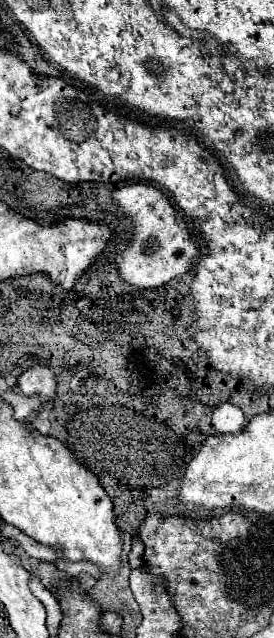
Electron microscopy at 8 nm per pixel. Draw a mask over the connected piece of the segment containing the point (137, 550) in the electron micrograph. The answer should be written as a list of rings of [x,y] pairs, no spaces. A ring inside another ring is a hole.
[[[135,537],[132,542],[131,550],[128,554],[128,563],[131,569],[135,569],[143,562],[144,543],[139,537]]]

